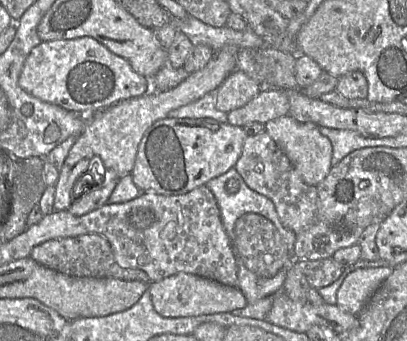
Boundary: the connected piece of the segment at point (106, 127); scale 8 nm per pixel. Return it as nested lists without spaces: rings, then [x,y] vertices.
[[[230,45],[215,53],[211,61],[201,70],[190,74],[177,87],[157,92],[150,90],[140,97],[130,98],[96,111],[87,121],[84,131],[72,145],[55,184],[54,210],[68,210],[74,195],[73,191],[81,176],[92,167],[94,174],[101,173],[104,181],[106,169],[113,170],[119,179],[131,174],[134,167],[138,146],[146,130],[156,121],[168,117],[169,112],[190,104],[206,94],[215,92],[225,79],[236,70],[239,47]]]

